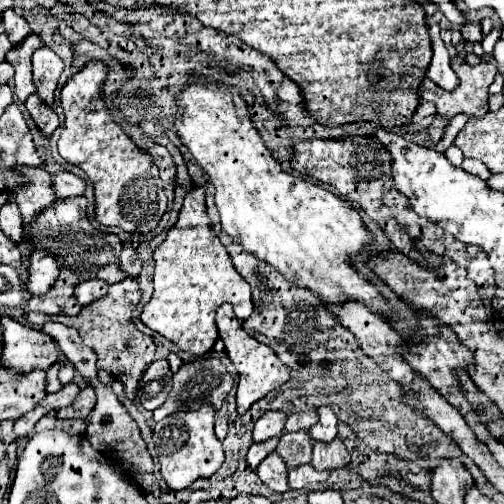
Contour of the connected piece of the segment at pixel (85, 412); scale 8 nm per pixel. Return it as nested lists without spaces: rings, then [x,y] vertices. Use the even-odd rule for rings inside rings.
[[[87,386],[79,392],[77,400],[71,406],[57,410],[57,418],[61,418],[61,420],[69,420],[69,418],[85,420],[89,416],[89,412],[93,410],[93,406],[95,406],[95,390],[91,386]]]

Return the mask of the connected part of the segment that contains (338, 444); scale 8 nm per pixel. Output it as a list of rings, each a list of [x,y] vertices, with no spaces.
[[[335,438],[331,444],[315,442],[311,464],[315,464],[315,468],[319,468],[319,472],[323,472],[323,470],[331,472],[335,468],[347,468],[349,466],[349,454],[347,454],[347,450],[339,438]]]

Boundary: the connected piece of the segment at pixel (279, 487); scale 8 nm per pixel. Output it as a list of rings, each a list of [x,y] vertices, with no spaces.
[[[275,452],[269,454],[263,460],[263,464],[259,464],[257,476],[273,492],[279,492],[281,494],[281,492],[287,492],[289,490],[289,484],[287,484],[287,466],[285,466],[283,458],[277,456]]]

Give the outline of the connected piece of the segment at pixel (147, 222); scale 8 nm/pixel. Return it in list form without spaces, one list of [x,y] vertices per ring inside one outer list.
[[[89,62],[63,86],[61,108],[65,114],[65,126],[61,130],[57,150],[65,162],[79,166],[93,184],[97,222],[111,228],[121,228],[125,232],[147,234],[157,228],[167,210],[165,186],[151,156],[139,150],[133,140],[113,122],[101,98],[105,76],[107,70],[101,62]]]

